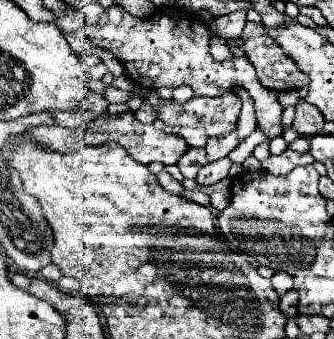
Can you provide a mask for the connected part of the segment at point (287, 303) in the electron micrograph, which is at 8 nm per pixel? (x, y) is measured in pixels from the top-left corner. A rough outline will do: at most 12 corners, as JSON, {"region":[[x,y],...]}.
{"region":[[288,290],[280,298],[286,318],[296,316],[298,292]]}

